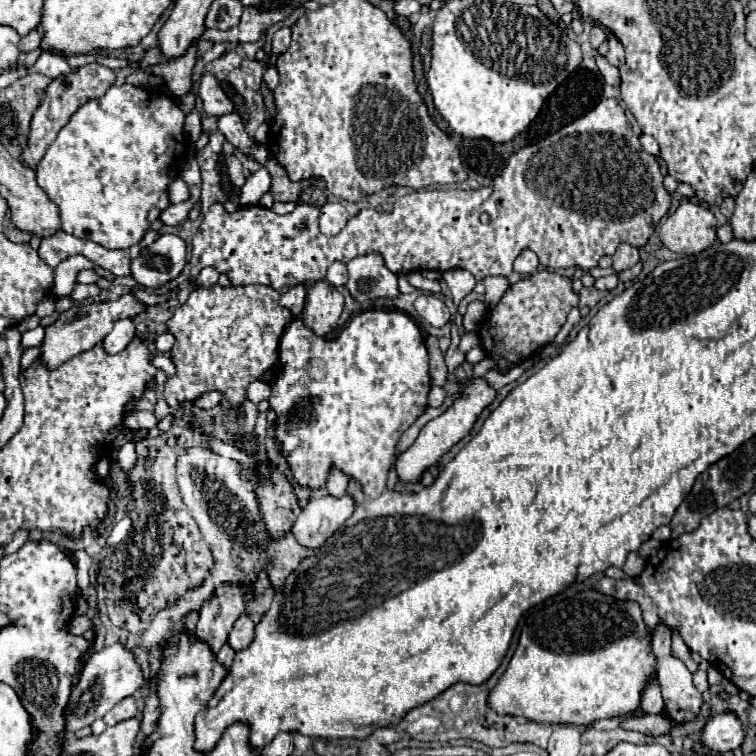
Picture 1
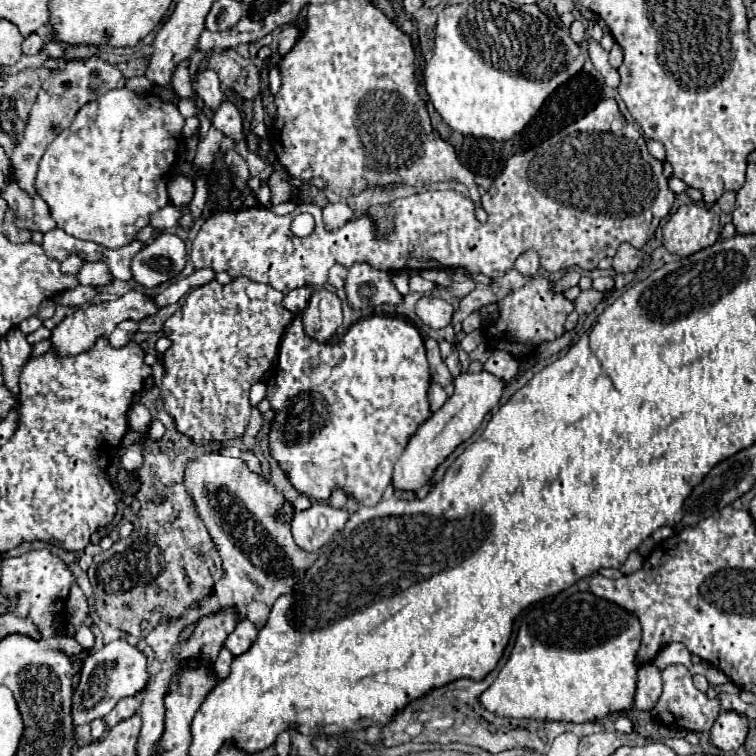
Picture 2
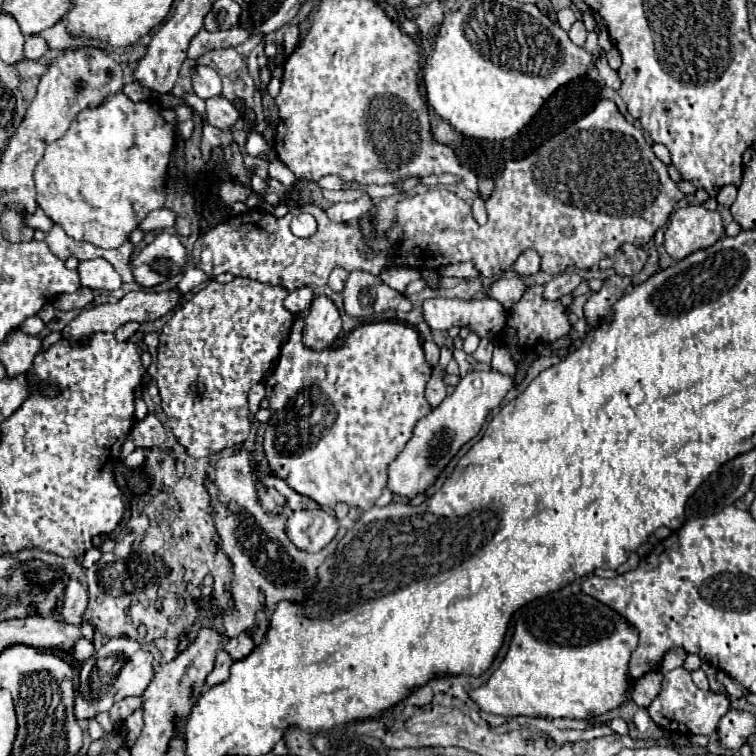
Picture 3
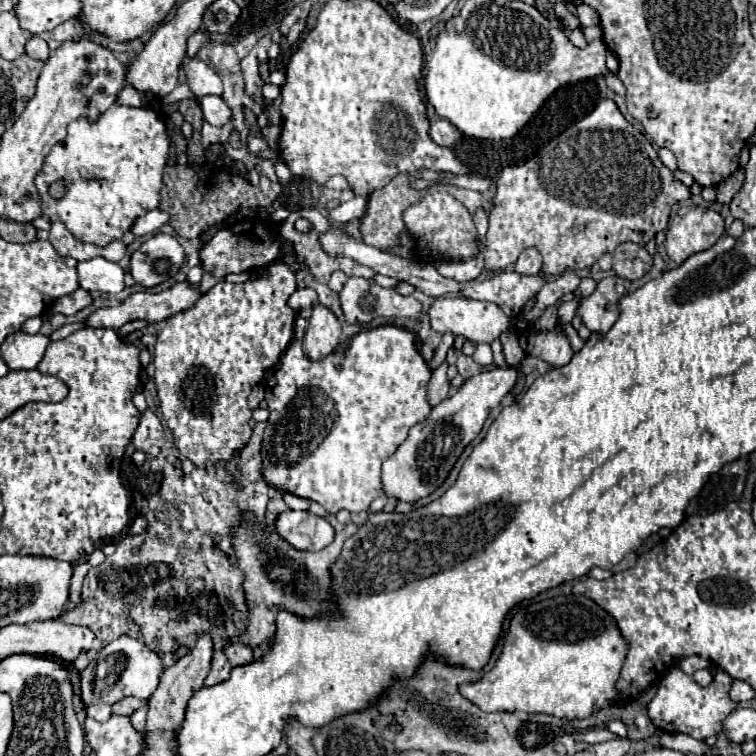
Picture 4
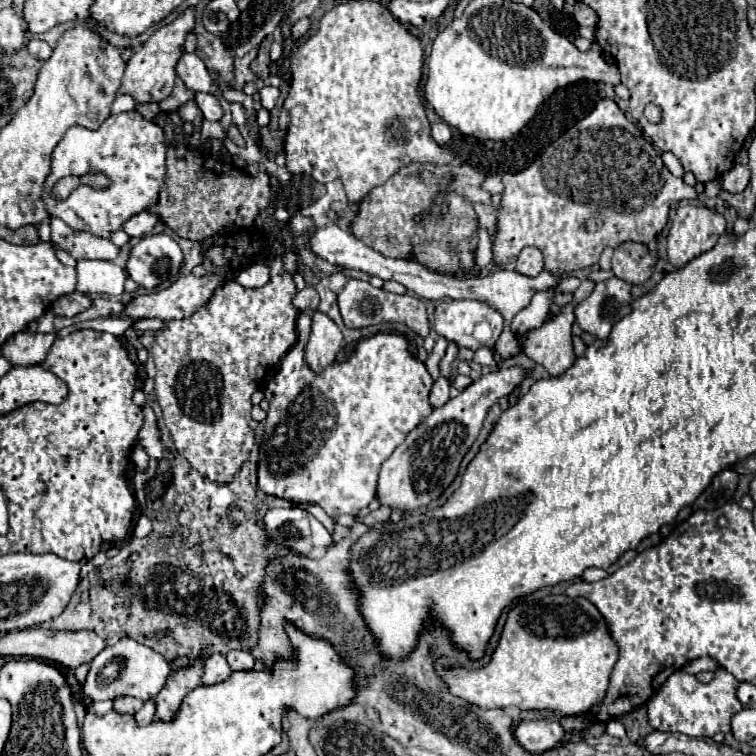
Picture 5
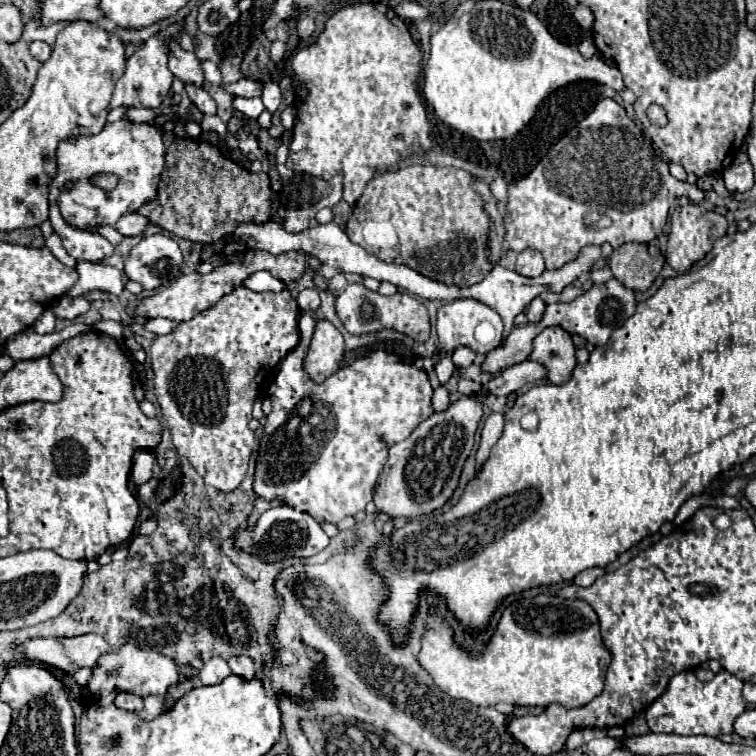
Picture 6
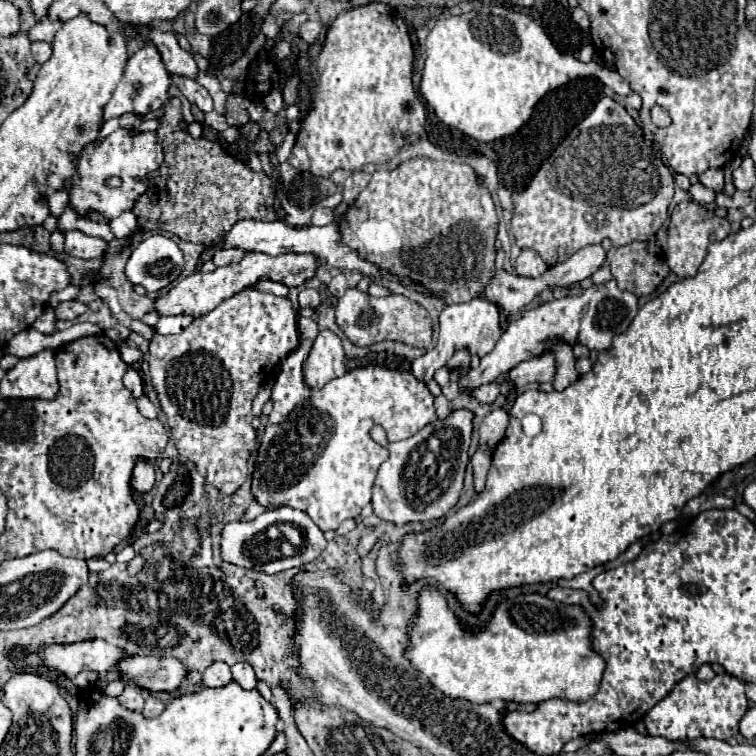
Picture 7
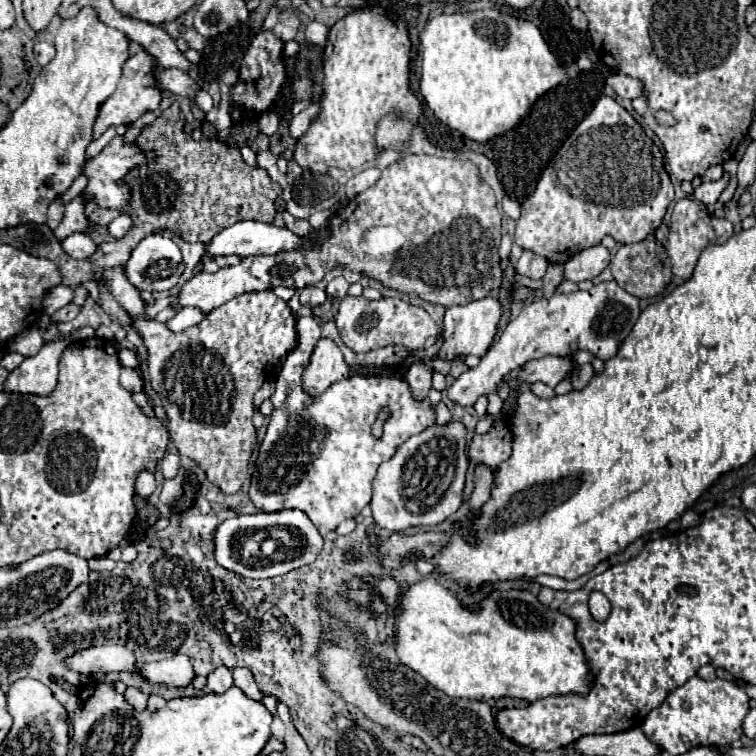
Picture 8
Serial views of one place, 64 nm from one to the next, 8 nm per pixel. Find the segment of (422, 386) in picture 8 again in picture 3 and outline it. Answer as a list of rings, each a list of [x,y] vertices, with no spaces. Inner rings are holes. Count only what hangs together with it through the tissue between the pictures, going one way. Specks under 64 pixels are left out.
[[[432,298],[424,302],[424,318],[432,330],[450,330],[454,326],[468,328],[470,332],[478,334],[480,338],[494,338],[502,332],[506,324],[506,314],[500,302],[496,300],[458,300],[458,298]]]

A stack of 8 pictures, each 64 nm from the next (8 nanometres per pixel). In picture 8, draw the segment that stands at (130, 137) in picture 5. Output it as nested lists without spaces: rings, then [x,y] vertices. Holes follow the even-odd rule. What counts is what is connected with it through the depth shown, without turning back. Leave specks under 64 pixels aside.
[[[114,138],[94,160],[88,160],[84,166],[84,174],[88,176],[88,186],[84,190],[86,200],[94,200],[102,208],[124,208],[128,204],[130,192],[126,186],[120,186],[118,180],[126,176],[126,172],[142,162],[146,162],[150,154],[140,152],[134,144],[124,144],[122,138]]]

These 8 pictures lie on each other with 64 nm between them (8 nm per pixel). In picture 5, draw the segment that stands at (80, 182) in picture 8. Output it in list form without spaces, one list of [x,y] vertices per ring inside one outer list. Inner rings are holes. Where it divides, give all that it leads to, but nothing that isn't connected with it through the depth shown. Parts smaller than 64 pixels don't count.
[[[50,216],[50,228],[52,242],[72,254],[76,260],[114,260],[118,256],[118,248],[108,238],[76,232],[56,216]]]

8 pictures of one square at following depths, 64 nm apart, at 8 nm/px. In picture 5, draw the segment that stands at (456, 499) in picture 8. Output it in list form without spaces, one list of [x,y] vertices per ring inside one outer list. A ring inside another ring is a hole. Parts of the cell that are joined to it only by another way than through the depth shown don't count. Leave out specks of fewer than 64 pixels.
[[[502,366],[476,380],[456,398],[448,400],[448,404],[442,408],[434,408],[434,412],[422,424],[418,424],[382,464],[376,492],[380,504],[392,510],[412,512],[438,500],[442,492],[454,482],[462,458],[478,438],[488,408],[496,404],[498,398],[508,396],[514,388],[518,388],[530,372],[530,368],[522,366]]]

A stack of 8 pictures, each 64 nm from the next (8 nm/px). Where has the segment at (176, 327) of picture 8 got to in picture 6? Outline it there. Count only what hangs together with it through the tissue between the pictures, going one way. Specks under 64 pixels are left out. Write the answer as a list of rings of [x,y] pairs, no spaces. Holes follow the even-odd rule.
[[[152,318],[144,326],[146,326],[146,330],[150,330],[154,334],[168,334],[168,332],[174,332],[176,330],[178,322],[176,320],[164,320],[164,318]]]

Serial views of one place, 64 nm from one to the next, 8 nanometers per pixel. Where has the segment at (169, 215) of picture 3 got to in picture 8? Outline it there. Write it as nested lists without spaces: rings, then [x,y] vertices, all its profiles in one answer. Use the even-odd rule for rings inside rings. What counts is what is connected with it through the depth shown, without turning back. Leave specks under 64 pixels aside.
[[[120,214],[118,218],[114,218],[114,220],[108,224],[108,232],[110,232],[110,236],[112,236],[112,238],[120,240],[120,238],[128,232],[128,228],[130,228],[130,226],[132,226],[130,216],[128,216],[128,214]]]

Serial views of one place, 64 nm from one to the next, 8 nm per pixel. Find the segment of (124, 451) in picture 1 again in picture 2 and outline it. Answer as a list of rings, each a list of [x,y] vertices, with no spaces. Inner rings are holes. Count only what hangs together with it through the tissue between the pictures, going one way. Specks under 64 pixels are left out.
[[[140,444],[130,446],[128,452],[122,456],[122,466],[124,466],[128,472],[138,470],[142,462],[144,462],[144,456],[142,456],[142,446],[140,446]]]

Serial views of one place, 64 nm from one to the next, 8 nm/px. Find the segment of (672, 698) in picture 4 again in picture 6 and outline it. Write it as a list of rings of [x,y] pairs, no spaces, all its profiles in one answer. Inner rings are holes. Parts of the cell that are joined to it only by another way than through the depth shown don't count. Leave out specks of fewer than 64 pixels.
[[[722,670],[714,676],[710,682],[700,682],[694,672],[682,672],[676,674],[666,692],[652,702],[652,706],[646,710],[648,728],[652,732],[664,732],[664,734],[682,734],[682,736],[722,736],[734,732],[734,720],[746,710],[746,700],[742,696],[744,682],[732,676],[730,672]]]

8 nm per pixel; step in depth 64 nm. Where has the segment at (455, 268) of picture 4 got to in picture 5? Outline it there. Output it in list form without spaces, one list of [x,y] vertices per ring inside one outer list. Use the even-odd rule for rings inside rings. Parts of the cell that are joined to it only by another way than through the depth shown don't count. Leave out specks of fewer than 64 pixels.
[[[480,228],[480,242],[476,250],[476,268],[486,268],[492,262],[492,242],[484,228]]]

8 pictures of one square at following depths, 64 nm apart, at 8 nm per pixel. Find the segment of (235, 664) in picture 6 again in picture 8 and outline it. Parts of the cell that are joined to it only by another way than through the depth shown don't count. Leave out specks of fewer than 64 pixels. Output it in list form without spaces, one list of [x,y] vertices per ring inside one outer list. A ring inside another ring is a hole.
[[[236,668],[234,670],[234,686],[238,686],[250,700],[260,700],[262,702],[262,692],[258,690],[252,672],[246,668]]]

